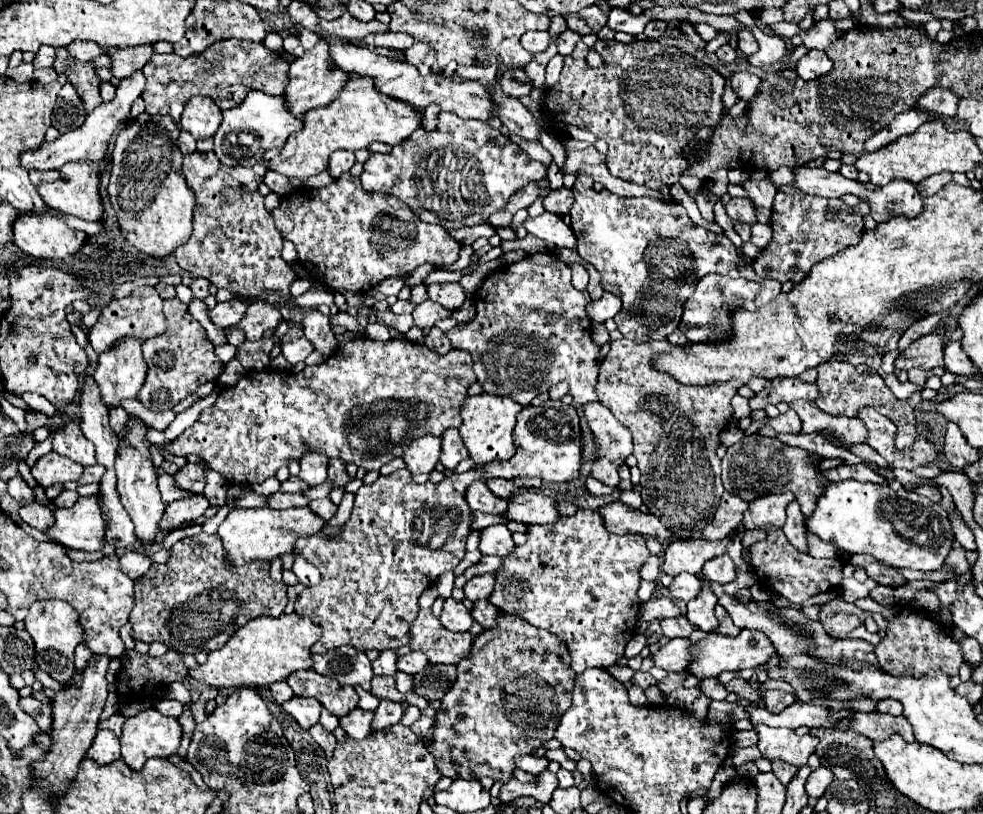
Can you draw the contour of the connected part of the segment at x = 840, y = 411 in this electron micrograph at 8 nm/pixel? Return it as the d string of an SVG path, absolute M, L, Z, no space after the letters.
M829 359L825 363L821 363L817 367L818 377L816 384L831 384L831 389L825 389L825 391L819 391L821 395L817 397L817 405L819 409L823 409L825 413L831 413L831 415L847 415L847 417L855 417L857 411L861 407L871 407L871 409L877 409L881 415L889 417L891 421L895 421L897 425L897 447L903 449L903 447L909 447L915 437L917 437L917 423L915 423L915 411L913 407L907 403L907 401L899 401L891 389L885 385L885 381L869 367L865 365L851 365L851 363L845 363L845 361L837 361L837 359Z

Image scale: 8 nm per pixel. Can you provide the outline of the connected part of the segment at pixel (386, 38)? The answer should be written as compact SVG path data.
M385 31L385 33L375 33L363 39L363 43L367 47L389 47L389 49L407 49L409 45L413 45L413 37L409 37L407 33L393 33L393 31Z

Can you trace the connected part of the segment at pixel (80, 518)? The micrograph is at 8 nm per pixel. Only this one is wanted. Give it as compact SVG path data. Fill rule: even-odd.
M79 497L69 509L55 509L55 523L43 533L69 549L101 551L105 521L101 517L99 497Z

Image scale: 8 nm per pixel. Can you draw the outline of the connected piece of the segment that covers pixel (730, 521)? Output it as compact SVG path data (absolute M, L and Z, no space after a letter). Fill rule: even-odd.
M725 491L721 497L721 505L713 517L713 523L705 525L705 529L701 531L701 539L723 541L733 529L737 529L741 525L745 509L747 509L745 501L741 501L737 495Z

